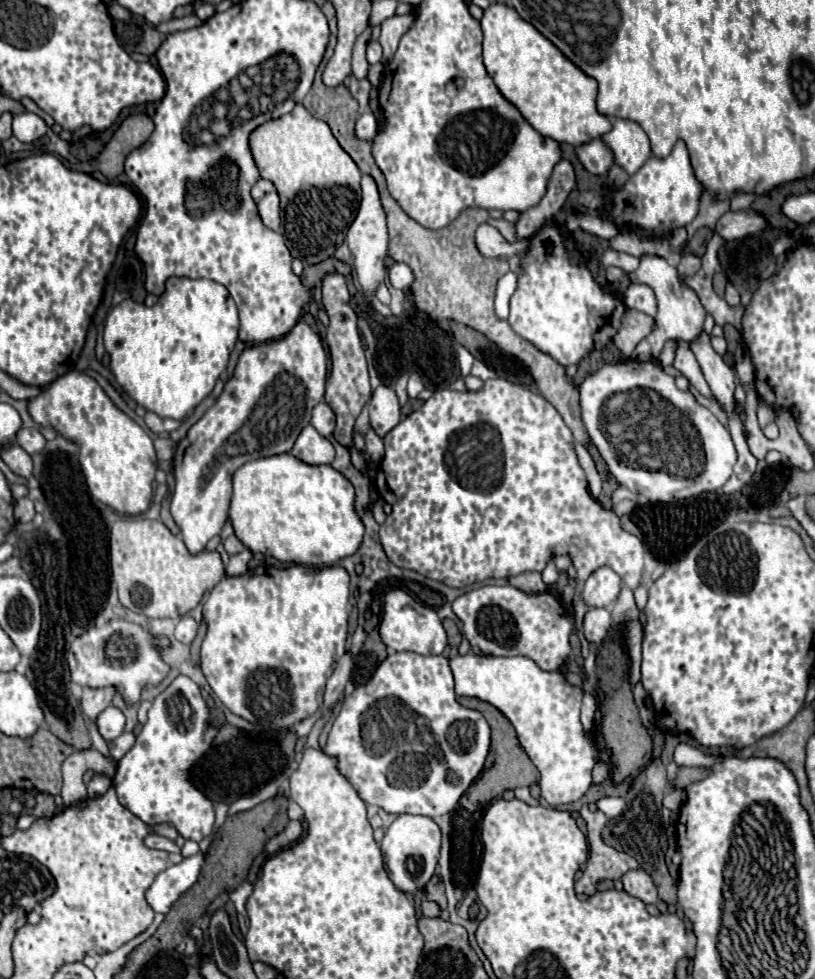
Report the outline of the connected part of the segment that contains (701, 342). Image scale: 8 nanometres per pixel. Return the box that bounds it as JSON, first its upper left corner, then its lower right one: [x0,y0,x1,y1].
[688,331,736,415]

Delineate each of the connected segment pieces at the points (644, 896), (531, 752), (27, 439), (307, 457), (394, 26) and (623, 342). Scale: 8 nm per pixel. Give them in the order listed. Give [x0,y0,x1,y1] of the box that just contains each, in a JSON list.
[[622,869,658,903],[450,655,594,805],[16,429,46,455],[292,425,334,465],[378,11,414,65],[614,311,652,357]]

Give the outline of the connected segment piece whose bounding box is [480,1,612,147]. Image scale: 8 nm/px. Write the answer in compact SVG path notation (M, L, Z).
M492 1L480 23L484 31L484 65L490 77L500 93L520 109L540 135L580 147L612 129L612 119L600 115L596 109L596 79L572 65L572 61L534 25L528 25L516 9Z

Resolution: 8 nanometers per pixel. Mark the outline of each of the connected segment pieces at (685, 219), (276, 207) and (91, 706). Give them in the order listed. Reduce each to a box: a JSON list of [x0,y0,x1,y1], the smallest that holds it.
[[612,141,704,237],[258,191,280,231],[82,687,116,719]]

